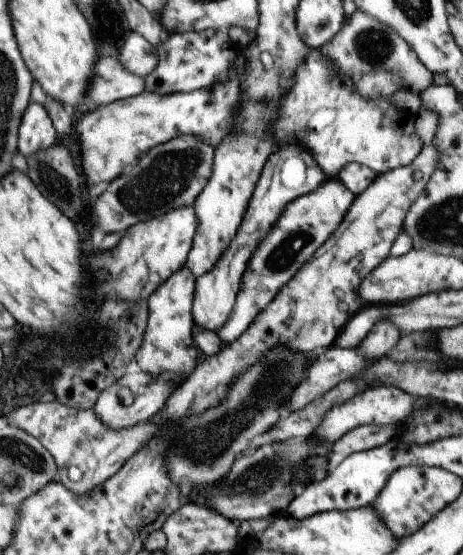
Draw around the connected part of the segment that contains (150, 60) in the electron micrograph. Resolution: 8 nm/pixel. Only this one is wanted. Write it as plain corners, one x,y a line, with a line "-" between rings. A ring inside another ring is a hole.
132,31
120,48
117,60
130,74
146,77
157,66
158,54
155,46
151,46
140,34

